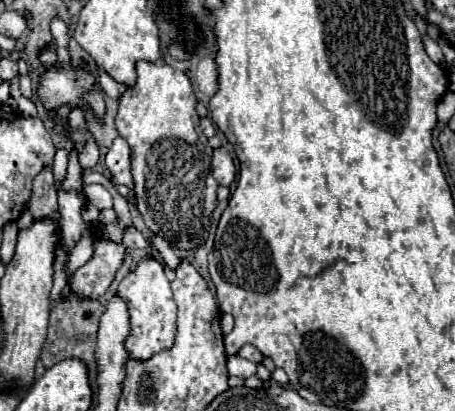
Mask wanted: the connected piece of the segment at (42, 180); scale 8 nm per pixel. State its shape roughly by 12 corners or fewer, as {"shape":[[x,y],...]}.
{"shape":[[53,168],[33,182],[27,210],[35,218],[57,218]]}

